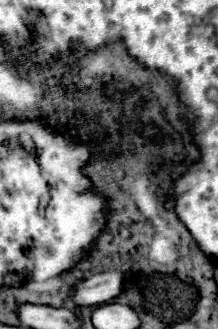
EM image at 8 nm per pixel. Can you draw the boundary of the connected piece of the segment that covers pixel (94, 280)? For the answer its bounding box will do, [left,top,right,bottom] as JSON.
[72,272,124,306]

